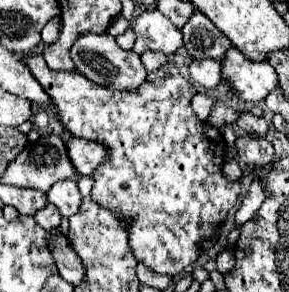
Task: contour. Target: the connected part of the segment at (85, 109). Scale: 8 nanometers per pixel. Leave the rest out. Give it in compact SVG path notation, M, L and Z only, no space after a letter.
M27 55L21 57L21 61L53 99L61 115L61 123L71 135L101 141L111 149L109 159L91 175L95 179L91 199L127 223L129 245L135 259L143 261L155 273L179 275L201 253L197 243L213 235L215 227L225 221L227 211L235 205L237 195L241 193L237 181L229 181L221 175L225 155L225 139L221 131L199 121L189 107L195 87L183 77L165 77L145 81L141 87L131 91L115 91L89 81L77 71L53 71L41 55Z

